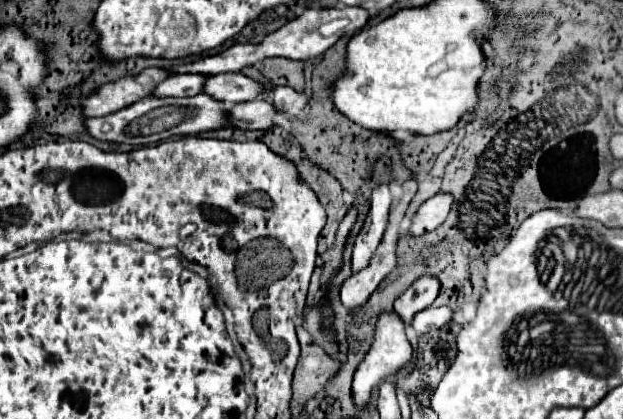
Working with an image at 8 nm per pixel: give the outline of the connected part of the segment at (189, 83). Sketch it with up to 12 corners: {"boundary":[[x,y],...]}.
{"boundary":[[173,74],[153,96],[195,96],[207,74]]}

